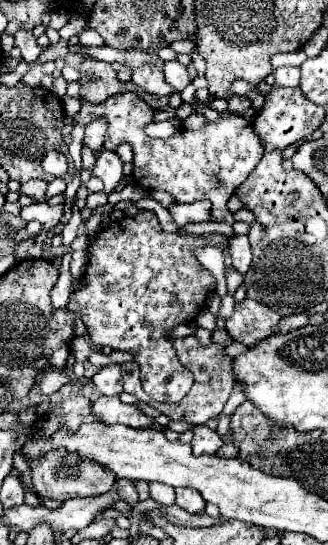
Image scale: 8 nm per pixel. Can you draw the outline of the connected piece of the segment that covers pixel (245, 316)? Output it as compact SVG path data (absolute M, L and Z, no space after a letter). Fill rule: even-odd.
M246 298L234 306L234 314L226 320L226 330L236 342L252 346L258 340L274 334L278 330L278 324L280 316L274 310Z

